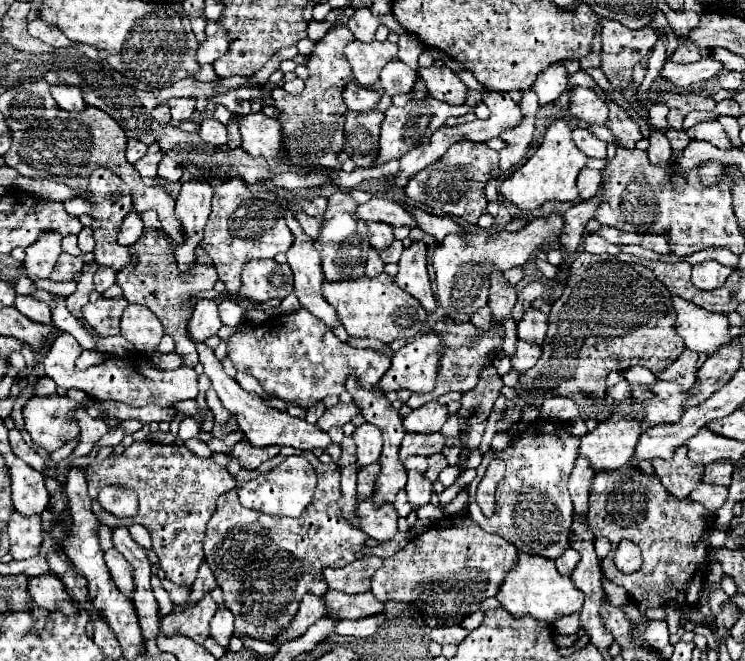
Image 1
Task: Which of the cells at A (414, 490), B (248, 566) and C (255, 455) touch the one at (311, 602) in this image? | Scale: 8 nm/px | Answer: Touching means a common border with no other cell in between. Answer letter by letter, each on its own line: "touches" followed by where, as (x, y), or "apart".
A: apart
B: touches (289, 623)
C: apart

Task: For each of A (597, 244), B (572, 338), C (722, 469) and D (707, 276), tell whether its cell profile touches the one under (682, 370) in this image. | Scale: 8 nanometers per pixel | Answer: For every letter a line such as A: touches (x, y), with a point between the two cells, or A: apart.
A: apart
B: touches (671, 363)
C: apart
D: apart

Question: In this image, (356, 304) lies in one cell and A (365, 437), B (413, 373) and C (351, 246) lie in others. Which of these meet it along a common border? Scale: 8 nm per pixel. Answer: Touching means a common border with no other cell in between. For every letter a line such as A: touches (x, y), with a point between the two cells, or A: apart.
A: apart
B: touches (416, 336)
C: touches (345, 279)

